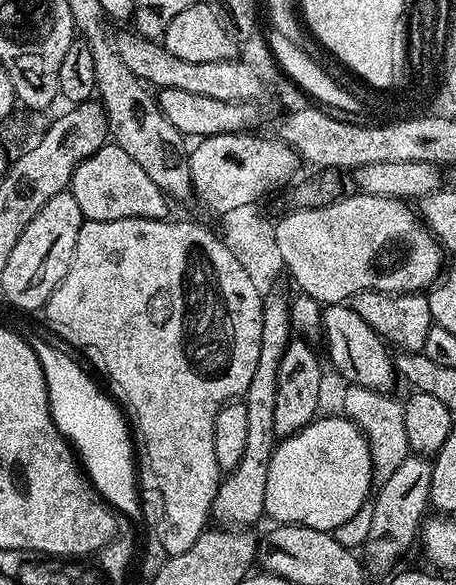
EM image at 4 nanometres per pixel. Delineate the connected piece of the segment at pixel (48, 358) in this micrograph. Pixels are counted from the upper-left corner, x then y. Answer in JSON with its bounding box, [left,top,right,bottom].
[30,338,142,515]

